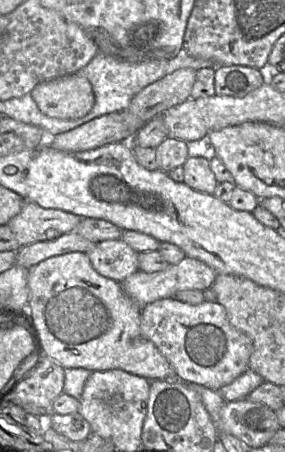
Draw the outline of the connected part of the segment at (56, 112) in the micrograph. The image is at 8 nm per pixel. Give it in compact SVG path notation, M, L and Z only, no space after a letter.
M78 73L44 81L30 94L44 115L64 120L87 115L95 103L91 83Z

